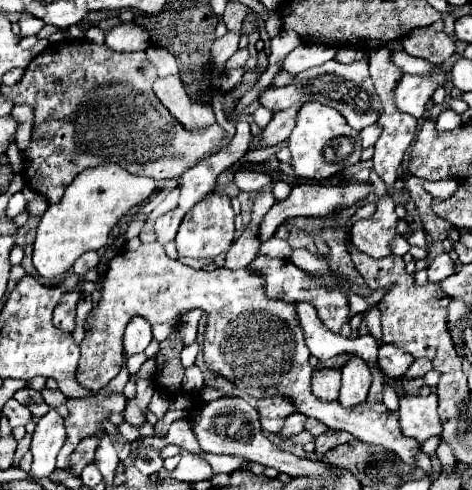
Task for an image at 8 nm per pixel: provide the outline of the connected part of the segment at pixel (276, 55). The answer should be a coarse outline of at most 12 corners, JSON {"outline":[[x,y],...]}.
{"outline":[[283,29],[269,41],[269,67],[249,93],[241,99],[251,103],[259,91],[273,81],[285,59],[301,37]]}

